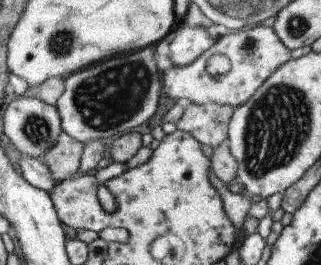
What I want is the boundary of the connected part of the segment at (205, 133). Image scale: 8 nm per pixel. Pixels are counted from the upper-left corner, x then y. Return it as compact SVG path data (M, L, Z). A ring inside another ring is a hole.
M183 103L183 115L175 123L177 130L189 133L200 145L215 150L226 143L228 124L234 109L215 103L194 105Z

